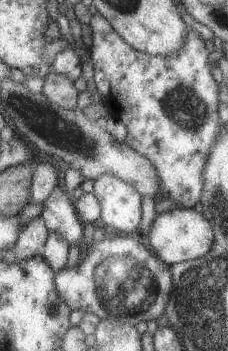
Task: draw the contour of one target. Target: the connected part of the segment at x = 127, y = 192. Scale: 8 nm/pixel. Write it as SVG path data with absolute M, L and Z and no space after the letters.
M101 174L94 181L94 195L100 206L100 225L107 225L121 234L137 229L141 217L141 195L137 189L115 175Z

